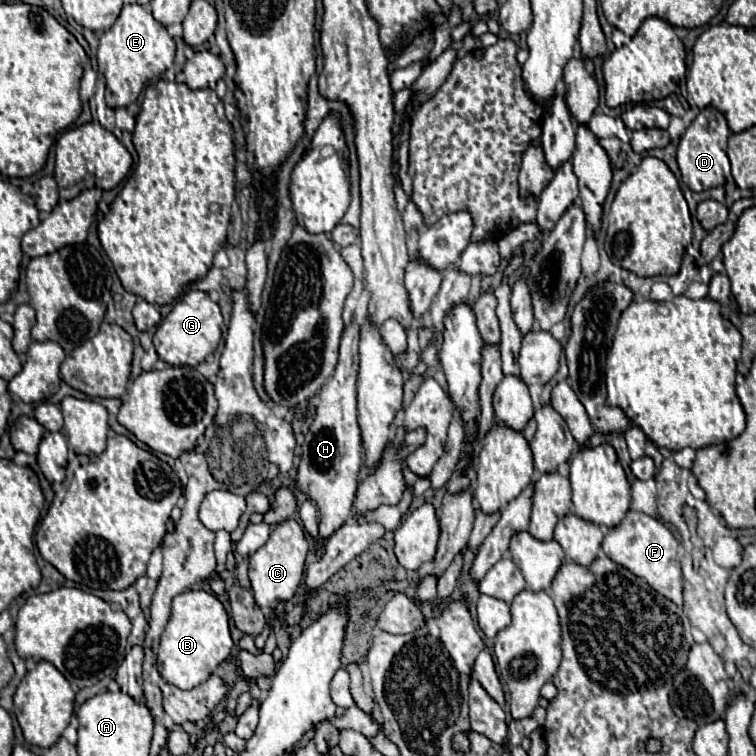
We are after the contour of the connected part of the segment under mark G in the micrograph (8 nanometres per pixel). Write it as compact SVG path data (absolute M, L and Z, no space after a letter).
M189 290L183 294L169 316L159 324L153 344L161 360L165 360L171 366L197 366L201 364L209 354L215 352L222 339L222 330L224 318L220 307L213 302L205 292L201 290Z

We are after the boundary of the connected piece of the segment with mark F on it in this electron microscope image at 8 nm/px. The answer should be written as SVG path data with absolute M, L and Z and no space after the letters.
M629 510L623 522L611 528L603 540L603 552L613 562L625 566L635 576L643 578L657 594L669 598L677 606L683 606L683 584L681 584L681 564L677 556L677 546L679 544L675 536L663 522L635 510Z

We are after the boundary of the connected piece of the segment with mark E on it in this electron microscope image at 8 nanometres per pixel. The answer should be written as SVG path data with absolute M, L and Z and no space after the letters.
M127 4L123 6L117 22L101 34L97 49L98 70L105 79L105 100L109 108L129 106L133 104L143 86L163 74L175 58L175 42L167 34L165 26L159 24L151 10L139 4Z

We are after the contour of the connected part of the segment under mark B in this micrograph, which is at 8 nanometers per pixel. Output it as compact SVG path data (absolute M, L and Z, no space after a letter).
M189 590L173 598L173 612L159 646L159 674L169 684L191 690L203 684L215 668L229 656L233 640L229 634L229 616L217 596L205 590Z

